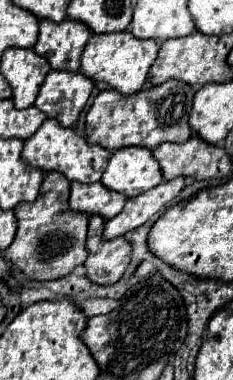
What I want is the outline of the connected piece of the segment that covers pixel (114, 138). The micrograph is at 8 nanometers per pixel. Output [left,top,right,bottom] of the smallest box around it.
[85,79,195,151]

